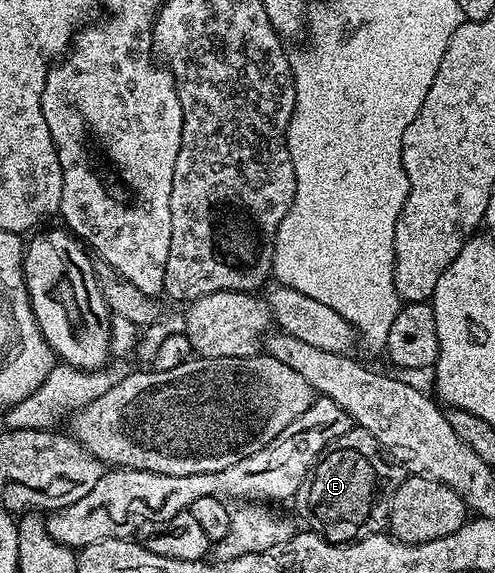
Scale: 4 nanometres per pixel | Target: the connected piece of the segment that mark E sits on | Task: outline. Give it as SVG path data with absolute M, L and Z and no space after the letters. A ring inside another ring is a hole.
M353 428L319 454L306 480L302 480L302 488L298 488L294 505L308 521L307 529L321 534L327 542L358 542L387 527L394 492L398 492L405 477L404 467L390 457L370 432Z

